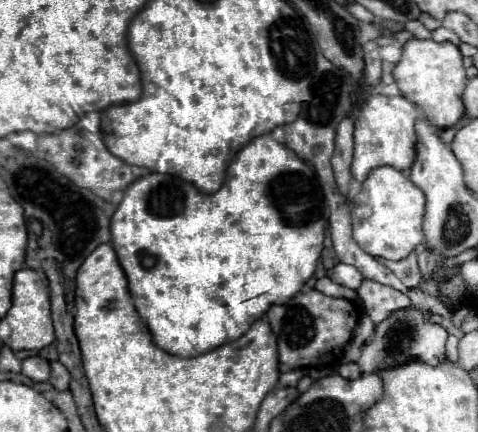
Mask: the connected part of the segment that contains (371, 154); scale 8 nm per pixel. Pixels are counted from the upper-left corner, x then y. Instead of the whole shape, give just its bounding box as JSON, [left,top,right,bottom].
[352,95,418,181]

